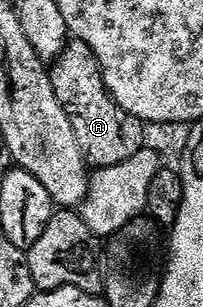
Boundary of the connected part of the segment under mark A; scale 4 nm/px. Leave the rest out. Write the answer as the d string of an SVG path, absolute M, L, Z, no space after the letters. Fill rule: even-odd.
M70 39L52 62L51 75L53 89L67 118L71 118L71 130L75 130L75 142L79 142L86 165L94 169L119 166L119 162L127 162L127 158L137 153L143 140L132 132L134 121L127 118L105 89L105 79L91 46Z

